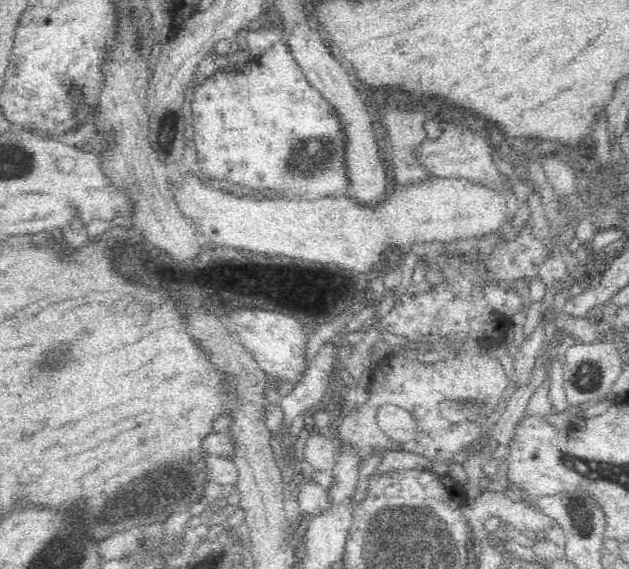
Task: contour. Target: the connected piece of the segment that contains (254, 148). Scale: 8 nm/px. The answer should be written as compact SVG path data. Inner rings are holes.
M276 42L261 58L252 58L252 62L261 64L249 64L249 68L229 74L217 71L206 77L197 88L197 96L193 96L193 136L197 136L197 164L201 174L257 190L293 190L303 196L329 196L341 188L347 190L345 134L339 126L341 122L325 98L307 84L288 46Z

